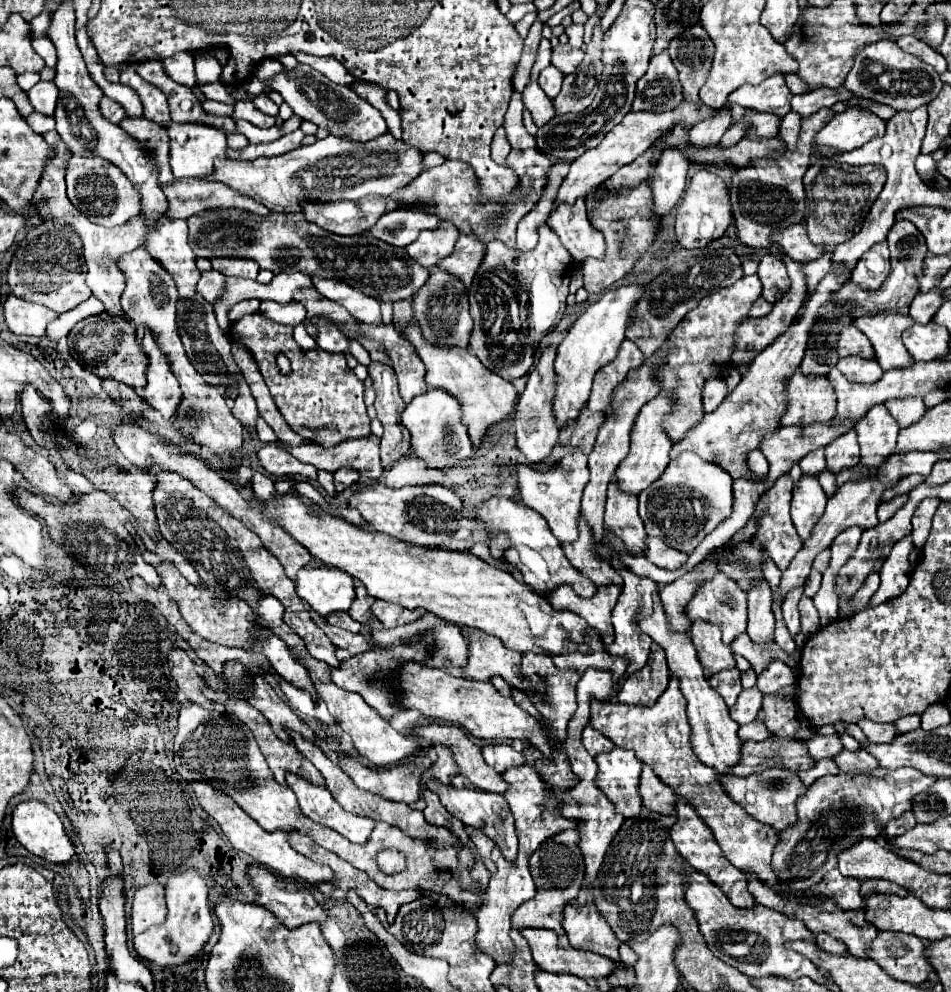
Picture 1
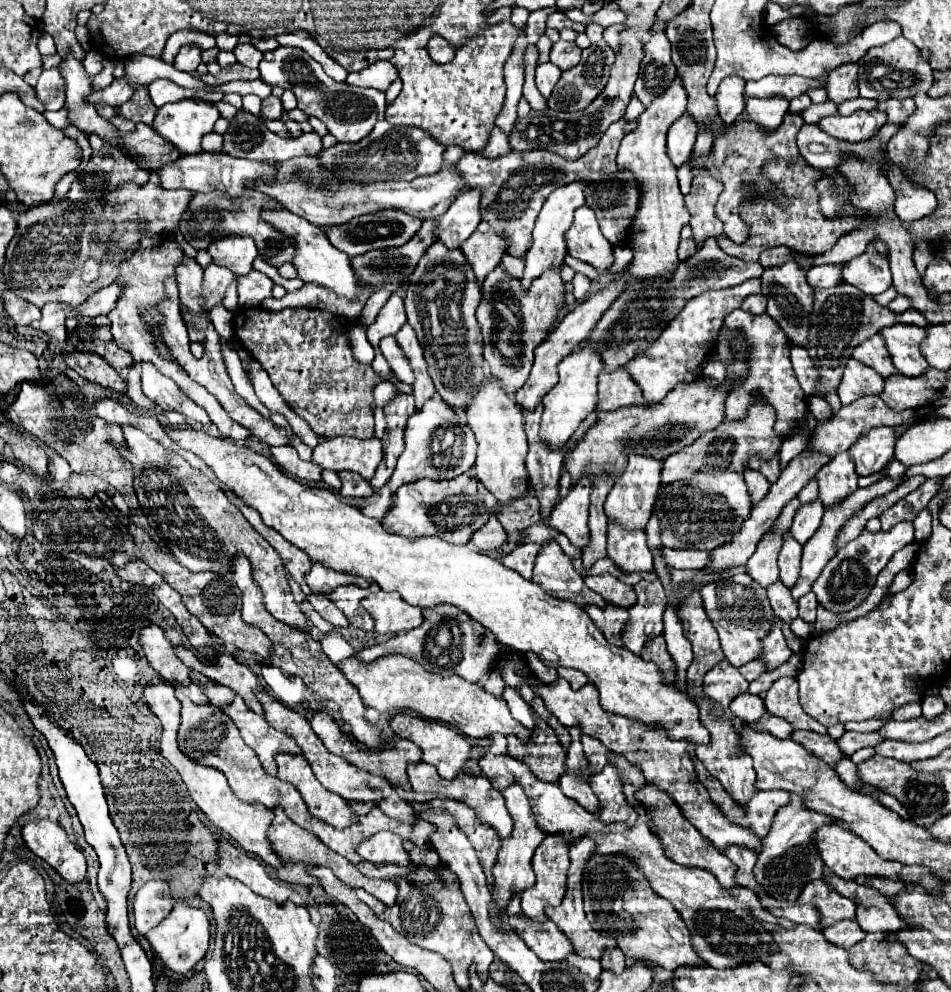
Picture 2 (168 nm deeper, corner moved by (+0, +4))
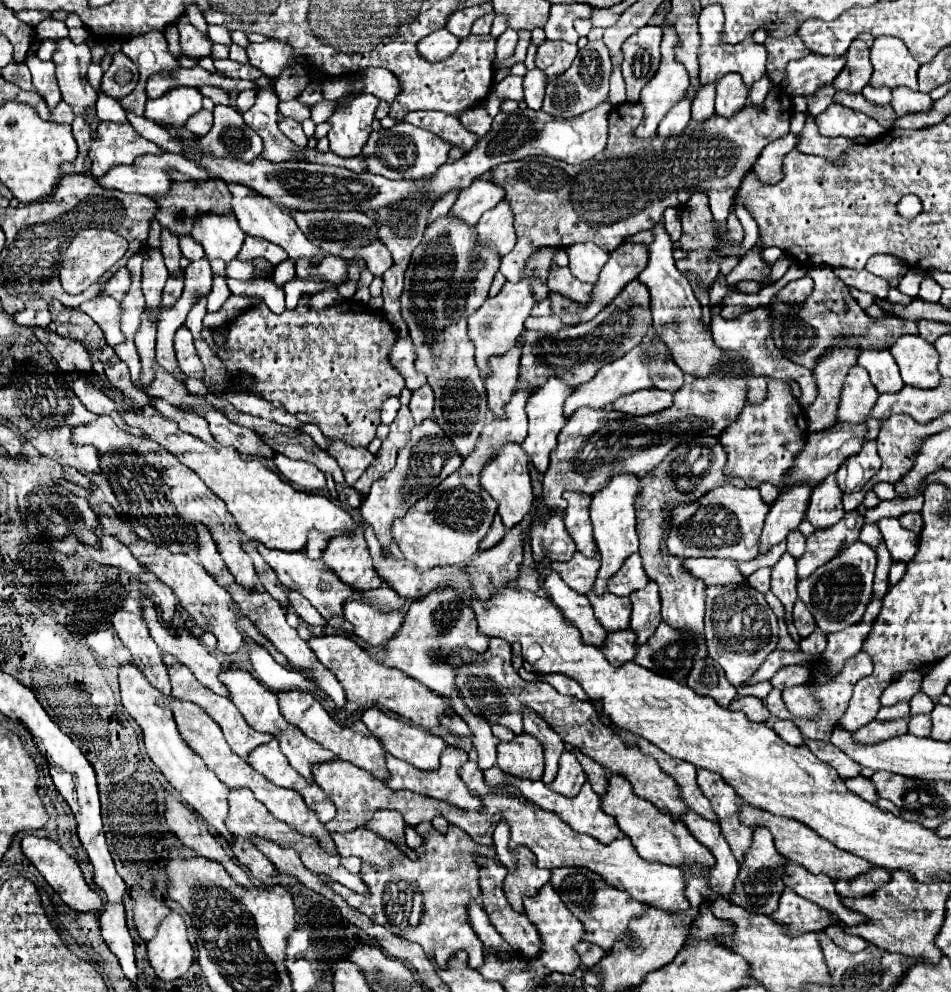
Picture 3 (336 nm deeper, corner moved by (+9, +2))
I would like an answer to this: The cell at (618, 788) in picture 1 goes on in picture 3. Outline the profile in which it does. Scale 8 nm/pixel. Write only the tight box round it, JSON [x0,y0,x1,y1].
[484,767,620,845]

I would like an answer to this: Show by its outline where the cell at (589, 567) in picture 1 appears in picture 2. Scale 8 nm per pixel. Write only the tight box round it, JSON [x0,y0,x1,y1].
[585,573,637,607]

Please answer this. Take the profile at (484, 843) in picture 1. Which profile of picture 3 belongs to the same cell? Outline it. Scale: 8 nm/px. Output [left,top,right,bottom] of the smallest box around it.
[330,823,496,969]

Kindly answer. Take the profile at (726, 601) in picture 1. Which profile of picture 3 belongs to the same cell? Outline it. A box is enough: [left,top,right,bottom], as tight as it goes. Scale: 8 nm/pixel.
[706,585,780,687]

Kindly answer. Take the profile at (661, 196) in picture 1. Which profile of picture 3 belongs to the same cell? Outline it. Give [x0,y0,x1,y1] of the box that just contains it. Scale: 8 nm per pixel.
[658,97,690,137]

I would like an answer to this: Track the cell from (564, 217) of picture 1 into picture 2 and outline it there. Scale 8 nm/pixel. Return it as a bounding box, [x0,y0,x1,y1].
[565,205,613,271]

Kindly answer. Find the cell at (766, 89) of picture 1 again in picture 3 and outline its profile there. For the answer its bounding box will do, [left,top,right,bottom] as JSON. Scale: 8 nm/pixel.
[786,53,846,97]

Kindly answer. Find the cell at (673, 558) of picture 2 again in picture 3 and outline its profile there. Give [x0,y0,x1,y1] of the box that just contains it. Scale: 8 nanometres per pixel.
[684,559,746,585]

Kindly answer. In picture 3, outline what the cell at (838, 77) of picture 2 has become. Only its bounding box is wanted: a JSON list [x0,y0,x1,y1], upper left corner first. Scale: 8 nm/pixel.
[834,33,874,93]

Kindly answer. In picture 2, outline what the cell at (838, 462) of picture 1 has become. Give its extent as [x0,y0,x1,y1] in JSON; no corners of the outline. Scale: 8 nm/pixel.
[817,451,859,507]

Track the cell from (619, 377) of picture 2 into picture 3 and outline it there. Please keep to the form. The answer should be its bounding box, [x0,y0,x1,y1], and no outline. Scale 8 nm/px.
[614,387,672,415]

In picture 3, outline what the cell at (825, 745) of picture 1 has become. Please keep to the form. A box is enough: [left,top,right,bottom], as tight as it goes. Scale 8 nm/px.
[854,717,908,745]

